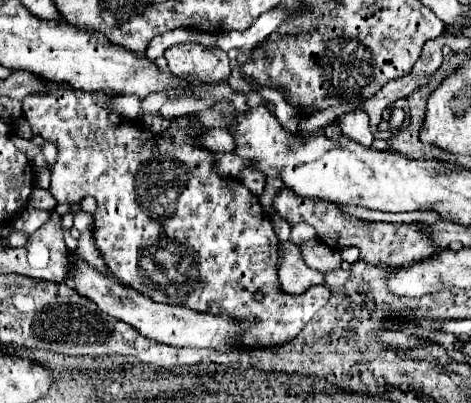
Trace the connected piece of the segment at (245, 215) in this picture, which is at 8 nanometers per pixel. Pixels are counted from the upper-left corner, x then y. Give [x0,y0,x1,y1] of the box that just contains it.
[22,84,330,350]

